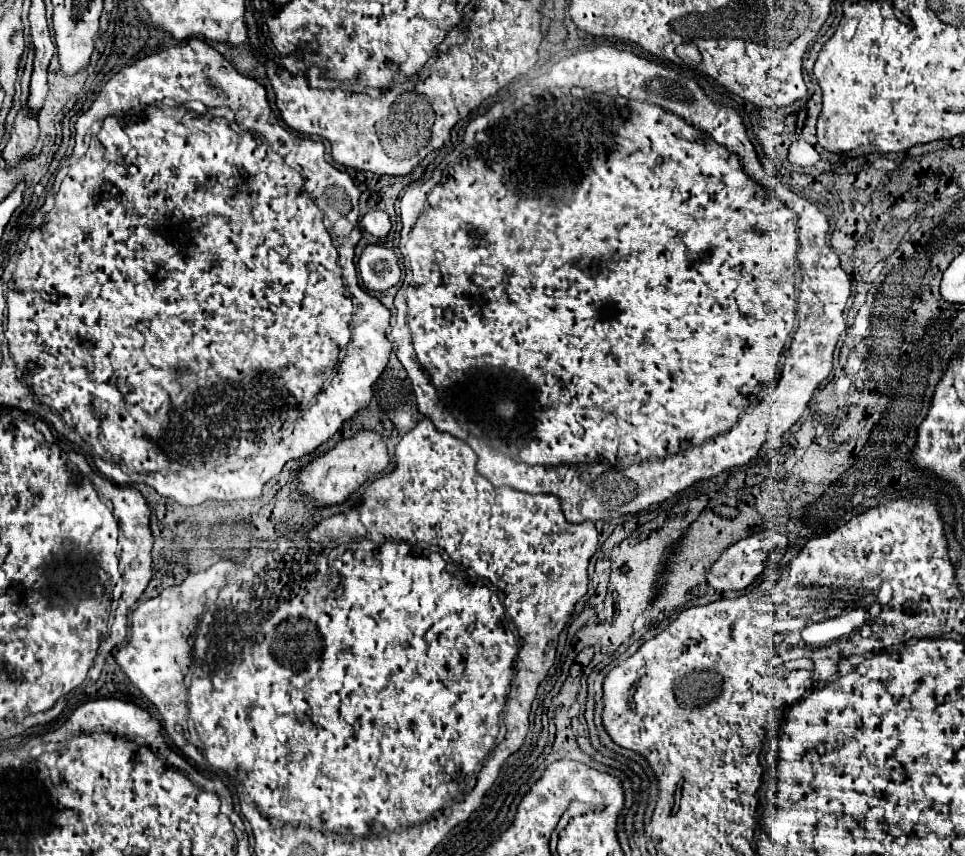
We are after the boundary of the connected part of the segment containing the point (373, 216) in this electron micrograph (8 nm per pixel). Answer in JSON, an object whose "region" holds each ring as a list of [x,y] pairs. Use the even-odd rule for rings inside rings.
{"region":[[[369,211],[367,215],[361,217],[361,227],[367,233],[383,239],[391,231],[391,221],[389,221],[389,217],[387,217],[385,211]]]}

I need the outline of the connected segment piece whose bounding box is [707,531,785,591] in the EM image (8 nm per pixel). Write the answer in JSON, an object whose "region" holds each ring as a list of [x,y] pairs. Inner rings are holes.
{"region":[[[763,531],[763,533],[755,533],[755,535],[751,535],[751,537],[747,537],[747,539],[741,539],[741,541],[737,541],[735,545],[731,545],[731,547],[727,547],[725,549],[725,553],[713,563],[713,567],[709,569],[709,573],[707,573],[707,581],[709,581],[709,585],[713,587],[713,589],[717,589],[717,591],[741,591],[741,589],[745,589],[745,587],[749,587],[761,573],[763,573],[763,569],[765,569],[765,559],[769,557],[769,553],[775,549],[775,547],[781,547],[781,545],[785,545],[785,541],[783,541],[783,537],[781,535],[775,535],[775,533],[771,533],[771,531]]]}

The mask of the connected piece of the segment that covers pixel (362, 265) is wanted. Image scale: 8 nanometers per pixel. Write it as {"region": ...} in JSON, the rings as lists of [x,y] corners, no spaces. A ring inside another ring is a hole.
{"region":[[[367,245],[359,257],[359,275],[369,291],[389,291],[401,281],[401,269],[391,249]]]}

